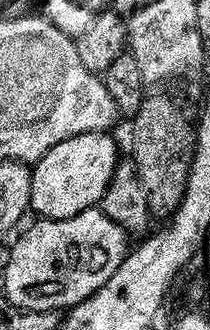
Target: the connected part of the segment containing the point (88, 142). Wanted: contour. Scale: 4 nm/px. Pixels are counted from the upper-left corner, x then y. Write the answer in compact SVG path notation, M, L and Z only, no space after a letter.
M95 132L70 138L70 142L62 142L62 146L54 146L54 150L36 163L32 171L31 211L37 212L40 220L69 220L83 212L93 211L103 201L122 159L114 137Z

